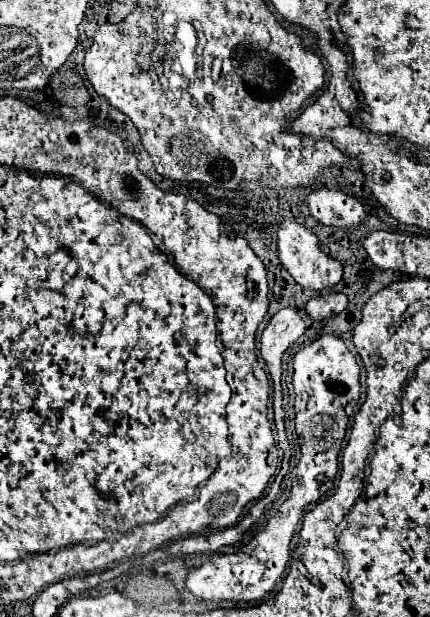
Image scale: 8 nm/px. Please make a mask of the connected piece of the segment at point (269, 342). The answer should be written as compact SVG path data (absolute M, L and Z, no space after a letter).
M283 308L279 310L267 324L261 334L261 356L267 362L269 374L273 378L273 398L277 398L277 390L281 390L281 358L283 352L307 330L305 322L297 314L297 310Z

